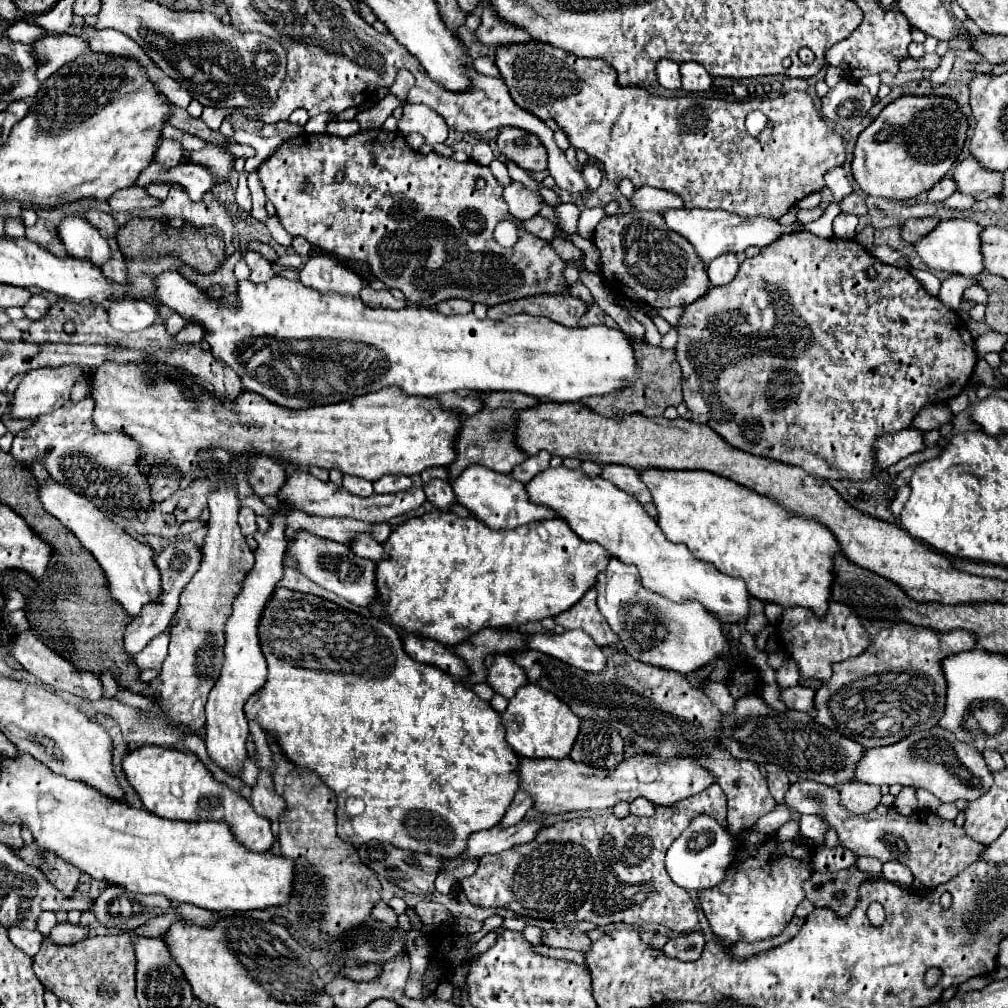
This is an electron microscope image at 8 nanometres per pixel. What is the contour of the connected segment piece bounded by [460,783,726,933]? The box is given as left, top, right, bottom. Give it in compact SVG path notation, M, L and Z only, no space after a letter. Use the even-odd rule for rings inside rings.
M710 785L704 793L688 797L672 807L656 807L654 817L636 817L628 815L616 819L612 813L598 817L578 817L572 821L558 821L550 827L544 827L538 837L526 845L512 847L496 855L484 855L478 871L462 879L462 891L468 901L478 907L502 907L510 909L522 917L548 919L548 921L590 921L594 925L608 923L660 923L678 933L690 933L698 923L696 905L690 895L676 887L664 869L664 853L668 845L688 827L692 817L698 813L708 813L722 825L726 825L726 797L720 785Z

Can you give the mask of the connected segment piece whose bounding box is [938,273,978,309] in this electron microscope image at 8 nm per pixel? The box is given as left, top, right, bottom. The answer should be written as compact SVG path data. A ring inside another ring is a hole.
M956 273L956 275L950 275L950 277L946 277L946 279L942 281L942 287L940 287L938 297L940 297L940 301L946 303L948 307L958 309L958 303L960 303L960 299L962 299L964 289L968 289L968 287L972 287L972 285L978 285L978 281L976 281L974 277L964 277L964 275L958 275L958 273Z

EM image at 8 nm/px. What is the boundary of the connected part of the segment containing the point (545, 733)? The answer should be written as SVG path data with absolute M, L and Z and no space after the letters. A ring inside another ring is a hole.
M526 683L508 701L506 711L502 713L502 725L506 729L506 741L518 753L518 757L562 759L568 757L574 745L580 729L580 717L576 717L556 695L540 689L538 685Z

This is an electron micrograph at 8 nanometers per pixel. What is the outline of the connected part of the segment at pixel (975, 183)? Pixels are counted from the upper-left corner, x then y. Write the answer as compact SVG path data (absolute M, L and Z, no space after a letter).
M966 157L956 169L952 179L958 185L958 191L964 195L972 195L976 201L996 197L1000 195L1002 189L1002 179L1004 175L1000 171L990 171L984 169L976 157Z

